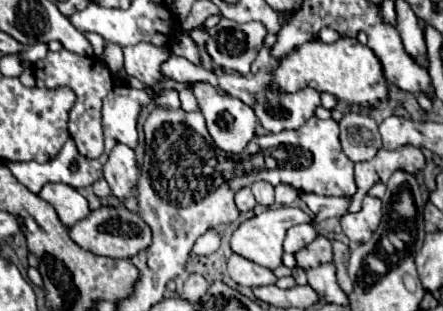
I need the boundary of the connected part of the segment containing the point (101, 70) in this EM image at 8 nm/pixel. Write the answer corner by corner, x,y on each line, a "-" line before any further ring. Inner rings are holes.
65,48
59,52
47,52
47,56
33,64
33,74
39,88
71,88
75,92
75,104
69,112
69,132
75,140
81,156
95,160
103,154
103,128
101,128
101,102
113,88
113,74
99,58
85,58

